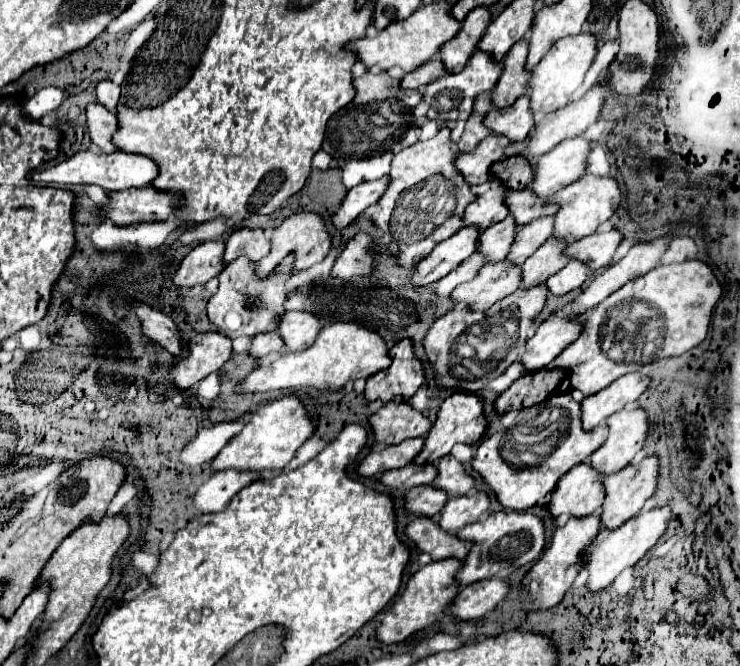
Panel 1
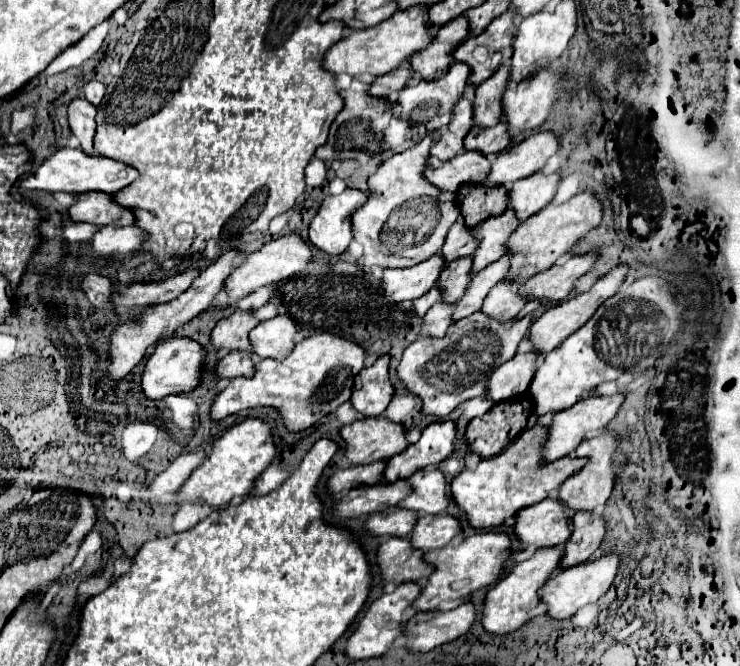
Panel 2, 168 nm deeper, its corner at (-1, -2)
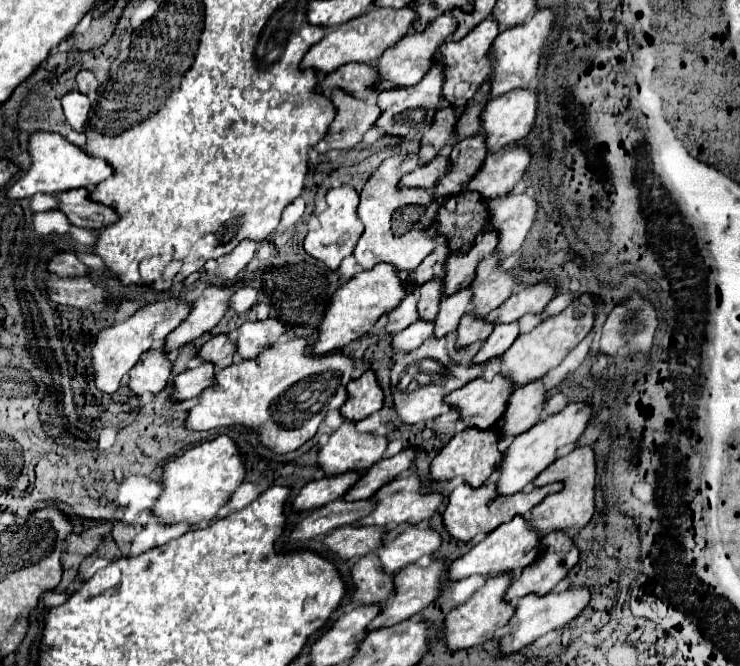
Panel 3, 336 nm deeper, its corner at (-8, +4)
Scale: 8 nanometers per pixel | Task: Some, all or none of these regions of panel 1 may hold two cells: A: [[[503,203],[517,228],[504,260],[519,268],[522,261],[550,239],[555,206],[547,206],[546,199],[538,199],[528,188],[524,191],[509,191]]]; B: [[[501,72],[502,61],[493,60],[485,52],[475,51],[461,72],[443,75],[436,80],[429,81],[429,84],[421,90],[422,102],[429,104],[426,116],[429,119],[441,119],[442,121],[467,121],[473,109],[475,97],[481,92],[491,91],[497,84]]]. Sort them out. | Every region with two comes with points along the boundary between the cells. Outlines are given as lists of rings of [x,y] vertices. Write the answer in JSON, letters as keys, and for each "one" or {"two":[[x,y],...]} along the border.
{"A":{"two":[[553,216],[546,215],[517,229]]},"B":"one"}

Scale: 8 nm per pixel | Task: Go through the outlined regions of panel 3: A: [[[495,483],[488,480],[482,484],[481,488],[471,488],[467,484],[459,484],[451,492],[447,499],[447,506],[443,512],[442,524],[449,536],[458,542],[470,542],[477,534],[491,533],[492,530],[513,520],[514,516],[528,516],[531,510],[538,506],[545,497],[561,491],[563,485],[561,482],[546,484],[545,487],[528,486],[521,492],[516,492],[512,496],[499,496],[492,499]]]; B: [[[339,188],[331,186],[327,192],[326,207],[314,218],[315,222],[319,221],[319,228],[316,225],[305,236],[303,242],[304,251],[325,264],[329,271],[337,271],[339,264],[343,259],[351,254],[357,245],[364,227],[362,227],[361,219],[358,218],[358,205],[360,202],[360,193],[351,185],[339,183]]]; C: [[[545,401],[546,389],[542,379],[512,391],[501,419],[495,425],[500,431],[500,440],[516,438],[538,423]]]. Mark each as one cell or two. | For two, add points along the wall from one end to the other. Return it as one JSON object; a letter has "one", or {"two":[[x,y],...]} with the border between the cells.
{"A":"one","B":"one","C":"one"}

